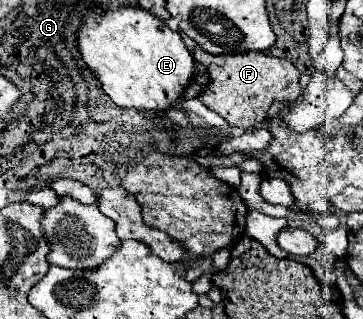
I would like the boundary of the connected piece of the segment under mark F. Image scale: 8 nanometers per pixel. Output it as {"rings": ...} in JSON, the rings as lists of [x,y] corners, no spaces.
{"rings":[[[199,46],[193,50],[195,62],[201,62],[211,76],[211,84],[199,96],[199,100],[219,116],[223,116],[229,126],[241,128],[243,132],[255,130],[269,120],[269,108],[273,102],[283,102],[287,108],[295,106],[303,98],[301,72],[291,60],[275,58],[263,52],[247,54],[219,54],[213,56]]]}

